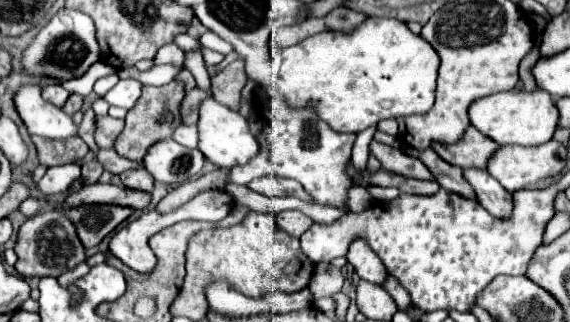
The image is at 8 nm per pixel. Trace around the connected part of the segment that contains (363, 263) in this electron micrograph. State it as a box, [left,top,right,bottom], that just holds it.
[348,240,386,286]

